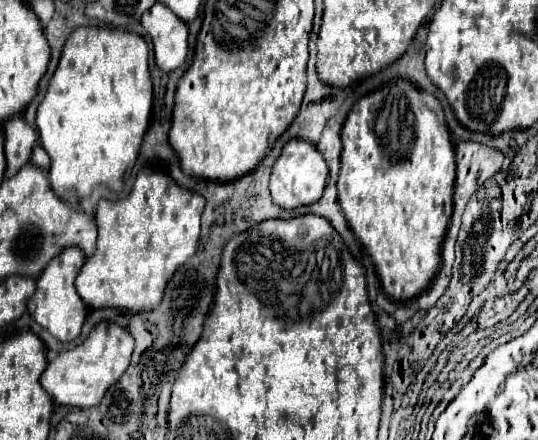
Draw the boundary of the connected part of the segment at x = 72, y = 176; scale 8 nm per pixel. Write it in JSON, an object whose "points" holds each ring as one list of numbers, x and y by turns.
{"points":[[78,27,70,33,62,47,58,67,46,87,38,105,36,125,40,141,50,155,50,185,58,199,78,203,88,197,98,183,120,191,124,175,134,167,144,131,150,121,152,109,152,79,148,73,148,45,146,41,128,31]]}

